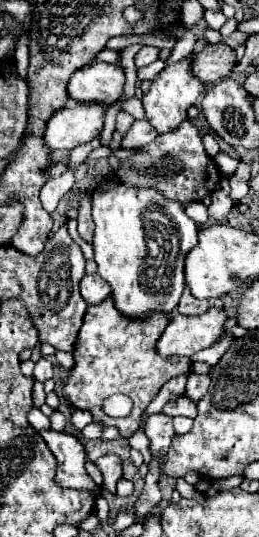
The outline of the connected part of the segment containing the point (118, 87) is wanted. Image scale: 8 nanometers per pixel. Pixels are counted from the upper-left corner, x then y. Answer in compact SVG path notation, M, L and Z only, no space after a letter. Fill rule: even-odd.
M94 62L70 78L68 94L78 102L102 102L110 106L124 96L124 82L122 66Z

